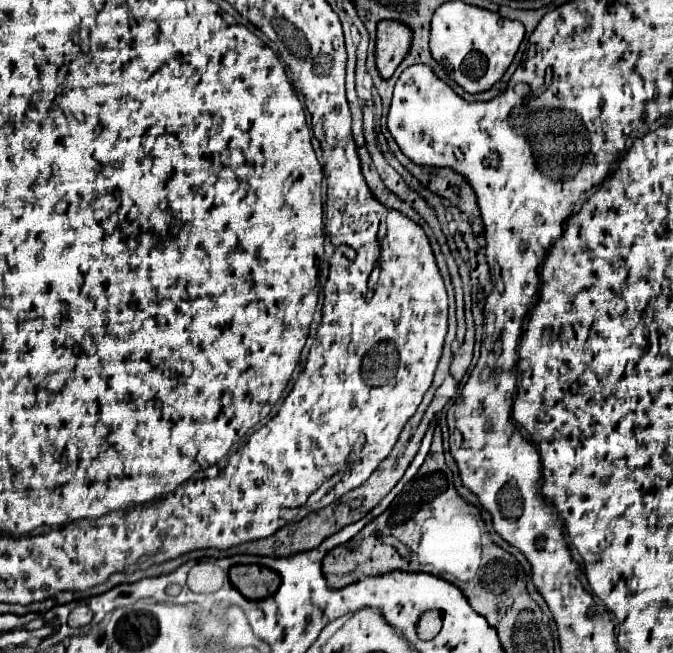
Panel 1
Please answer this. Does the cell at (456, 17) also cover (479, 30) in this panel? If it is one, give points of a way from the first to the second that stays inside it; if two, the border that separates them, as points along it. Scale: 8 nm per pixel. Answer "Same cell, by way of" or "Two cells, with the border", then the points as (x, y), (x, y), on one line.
Same cell, by way of (468, 24)

